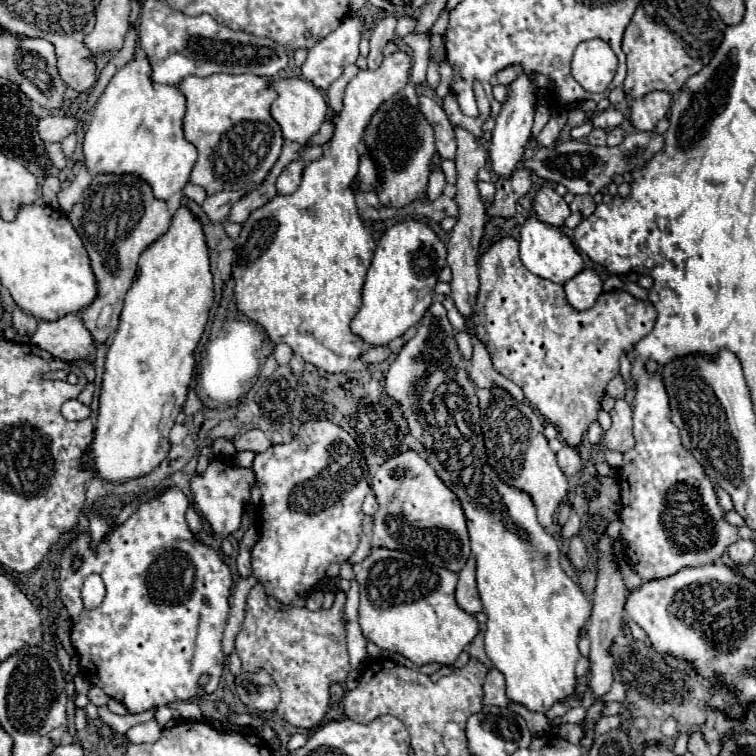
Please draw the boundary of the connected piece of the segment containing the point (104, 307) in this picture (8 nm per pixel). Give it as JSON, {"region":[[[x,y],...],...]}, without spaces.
{"region":[[[100,174],[84,192],[84,200],[74,206],[72,214],[68,214],[68,220],[84,242],[98,286],[96,300],[82,308],[78,316],[90,330],[94,342],[102,344],[118,330],[124,296],[134,282],[140,254],[166,234],[172,216],[166,208],[166,202],[152,198],[150,186],[140,182],[140,178],[126,174]]]}

